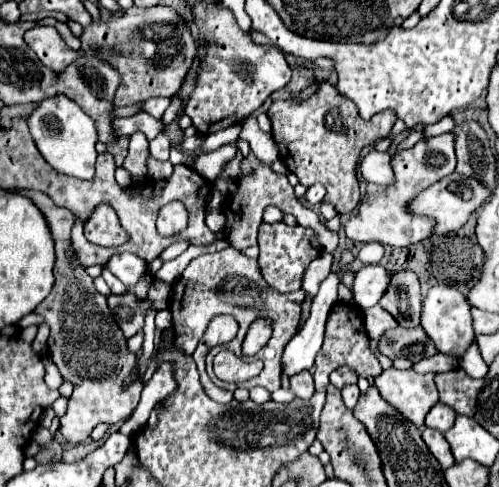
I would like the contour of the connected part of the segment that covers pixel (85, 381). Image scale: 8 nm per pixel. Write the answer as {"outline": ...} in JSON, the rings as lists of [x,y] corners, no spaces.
{"outline":[[[29,191],[29,199],[41,209],[55,241],[55,285],[49,297],[45,297],[35,311],[45,317],[45,323],[51,329],[47,347],[53,363],[61,371],[63,379],[73,383],[67,413],[61,417],[61,434],[67,442],[77,444],[90,436],[95,425],[113,425],[125,421],[137,409],[141,393],[135,397],[131,391],[123,391],[123,379],[135,369],[137,357],[127,349],[127,339],[117,327],[117,321],[113,321],[107,299],[95,291],[93,279],[85,273],[85,267],[75,257],[71,247],[71,227],[75,215],[55,207],[47,195]]]}

